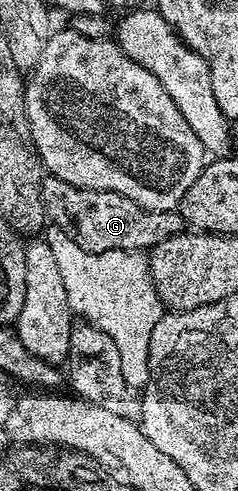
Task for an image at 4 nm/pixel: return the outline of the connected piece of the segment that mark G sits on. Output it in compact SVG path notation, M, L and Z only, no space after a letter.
M54 177L43 180L43 209L46 218L54 226L60 227L69 238L77 241L77 245L81 245L81 249L89 253L143 253L161 241L174 235L182 235L185 231L185 224L178 210L150 211L121 193L81 189L77 185L69 185Z

